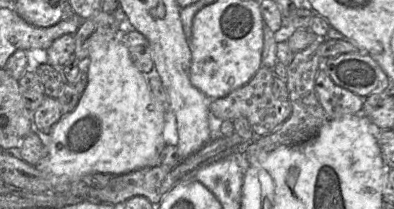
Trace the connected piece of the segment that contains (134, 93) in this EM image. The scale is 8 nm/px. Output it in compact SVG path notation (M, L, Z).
M95 35L88 58L90 64L87 86L76 108L63 115L53 126L47 154L34 167L57 176L81 178L93 173L118 176L159 164L166 112L152 98L147 77L135 67L121 36Z

